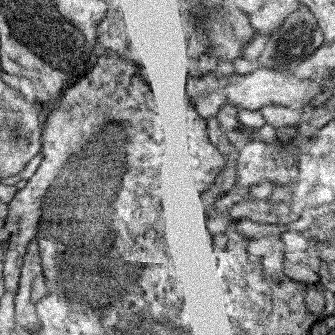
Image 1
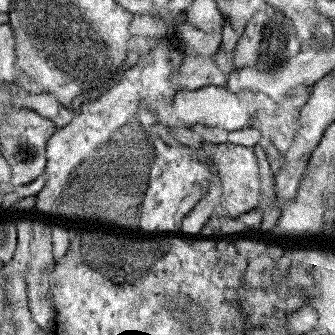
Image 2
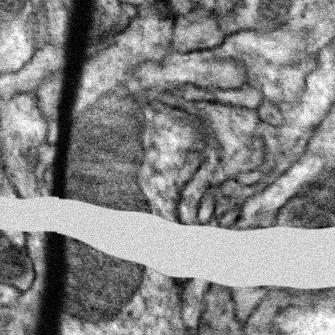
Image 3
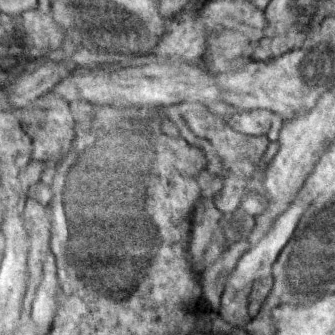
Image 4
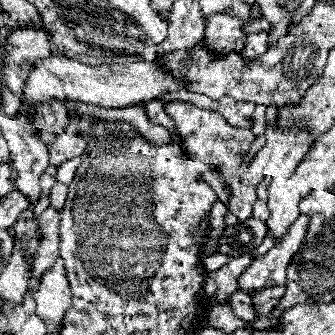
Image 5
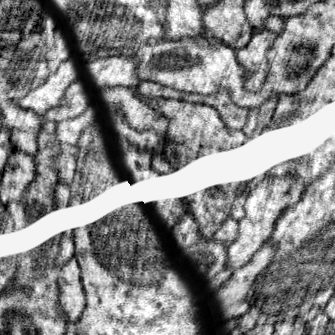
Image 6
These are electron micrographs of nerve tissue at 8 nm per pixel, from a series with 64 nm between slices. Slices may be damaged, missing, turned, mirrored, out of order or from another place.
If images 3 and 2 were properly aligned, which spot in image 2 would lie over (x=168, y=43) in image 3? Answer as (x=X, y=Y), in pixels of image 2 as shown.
(x=178, y=77)

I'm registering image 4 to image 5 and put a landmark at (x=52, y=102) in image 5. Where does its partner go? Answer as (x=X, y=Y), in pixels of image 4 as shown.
(x=65, y=106)

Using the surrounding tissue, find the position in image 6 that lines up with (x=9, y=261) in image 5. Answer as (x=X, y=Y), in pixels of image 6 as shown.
(x=21, y=265)

